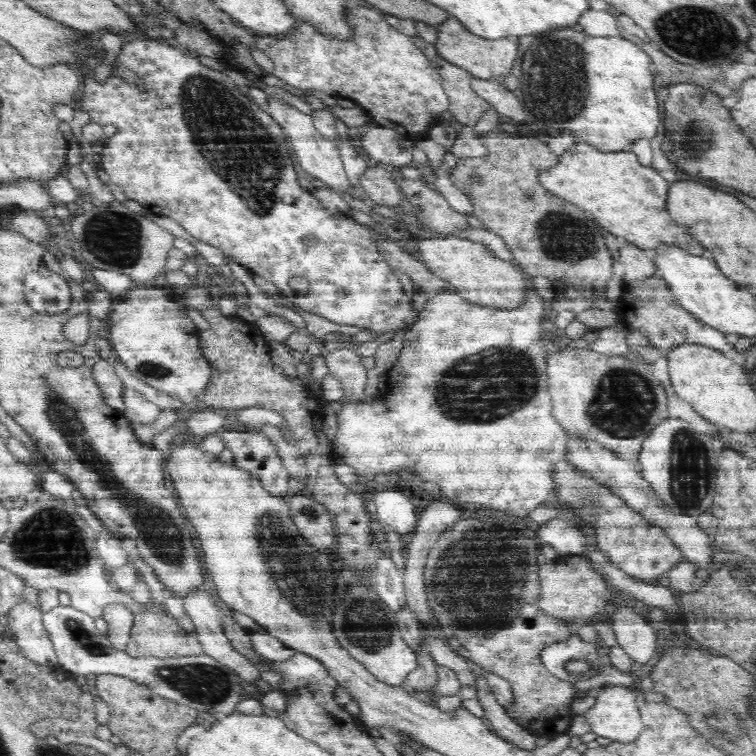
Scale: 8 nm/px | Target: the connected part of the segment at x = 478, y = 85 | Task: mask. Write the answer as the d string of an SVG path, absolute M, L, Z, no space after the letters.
M473 77L471 87L478 96L494 106L501 116L509 116L514 120L524 120L524 110L512 93L512 88L506 89L496 79L482 80L476 77Z

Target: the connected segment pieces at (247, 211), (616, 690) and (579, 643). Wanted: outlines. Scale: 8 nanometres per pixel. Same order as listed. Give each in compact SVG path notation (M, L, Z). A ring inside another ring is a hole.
M124 39L120 54L117 56L120 64L124 68L130 68L137 76L143 77L143 87L132 86L126 80L118 80L118 76L110 75L105 82L98 82L94 78L94 71L86 69L85 72L80 72L82 78L81 90L82 98L78 106L84 111L90 113L92 122L100 125L112 124L116 126L117 132L110 138L105 138L102 142L99 152L101 155L101 164L104 172L108 174L110 182L120 186L126 198L138 202L144 208L152 208L154 214L160 216L168 216L172 220L176 220L187 233L192 237L207 243L210 246L220 248L228 258L232 258L236 263L254 270L259 277L266 281L273 282L280 289L281 298L295 307L312 313L320 314L320 317L328 318L336 324L348 324L348 326L358 326L364 330L372 330L372 332L390 332L390 330L398 330L402 326L411 326L415 322L416 310L412 308L412 304L408 302L408 298L404 296L404 292L400 290L400 282L396 278L396 274L390 270L392 268L389 263L381 256L379 252L379 244L377 244L377 236L375 236L372 228L364 224L358 224L354 219L346 219L346 217L336 217L328 207L325 207L312 194L312 192L302 189L298 183L298 174L292 163L290 144L286 138L284 129L272 118L272 115L263 111L252 101L250 97L246 97L238 88L238 84L226 75L226 71L215 71L208 66L200 63L198 56L192 55L190 52L180 50L178 47L171 46L159 42L159 39L148 39L126 41ZM314 234L316 244L314 246L306 246L304 238ZM294 276L306 276L310 282L310 290L306 294L302 294L302 298L296 296L296 292L292 290L288 282Z
M606 685L595 697L596 704L583 715L592 733L598 737L610 739L614 743L632 743L643 730L643 721L639 714L641 694L633 688Z
M575 630L570 634L570 638L548 644L540 652L540 659L552 676L572 684L578 680L594 678L604 666L596 651L596 643L580 640Z

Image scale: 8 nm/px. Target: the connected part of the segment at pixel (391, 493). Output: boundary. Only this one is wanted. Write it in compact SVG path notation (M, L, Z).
M377 488L368 507L380 524L392 526L397 534L410 534L416 528L418 516L408 490Z

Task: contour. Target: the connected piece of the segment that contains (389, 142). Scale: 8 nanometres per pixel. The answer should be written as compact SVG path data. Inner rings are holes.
M375 124L370 130L366 130L359 142L361 152L378 162L392 164L396 168L405 167L412 162L414 141L391 128Z

